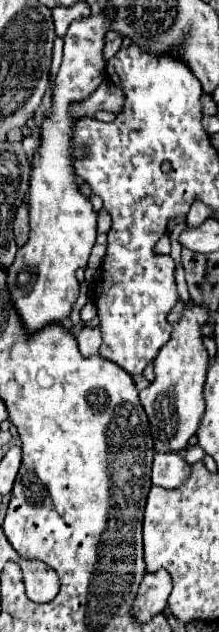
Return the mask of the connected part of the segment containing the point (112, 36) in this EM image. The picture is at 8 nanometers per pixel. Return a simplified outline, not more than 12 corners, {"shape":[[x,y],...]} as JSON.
{"shape":[[118,32],[104,36],[104,60],[110,60],[118,52],[122,40]]}

